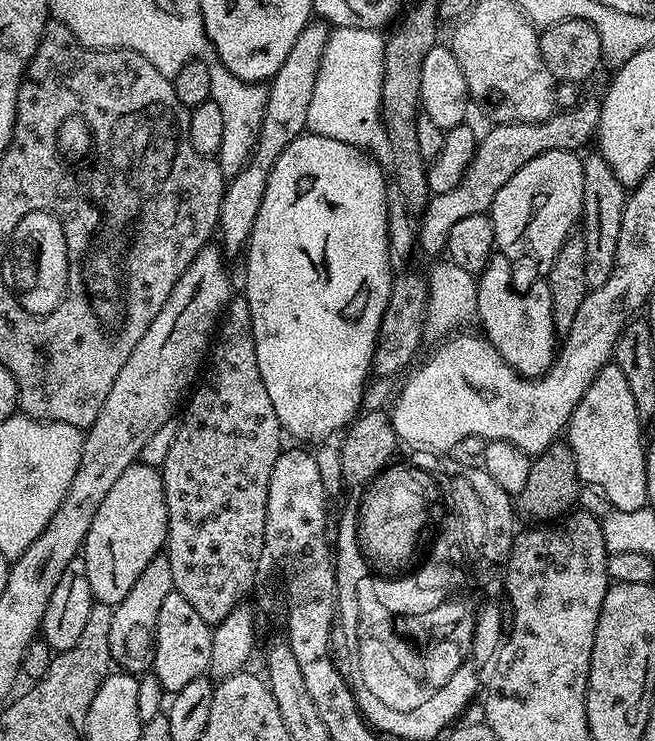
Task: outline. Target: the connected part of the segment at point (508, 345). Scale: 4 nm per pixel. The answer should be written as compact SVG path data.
M499 254L493 255L478 276L478 306L476 316L483 335L495 346L498 354L515 372L529 378L539 378L552 366L558 351L558 333L552 321L550 290L540 282L528 288L524 296L512 285L513 261Z

